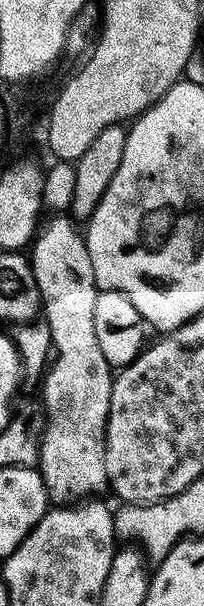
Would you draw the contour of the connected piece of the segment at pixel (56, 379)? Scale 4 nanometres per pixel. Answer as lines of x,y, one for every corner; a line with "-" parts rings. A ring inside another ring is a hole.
57,213
49,218
53,219
47,220
46,218
44,220
39,234
31,243
31,250
33,249
33,255
31,254
33,276
35,277
37,288
41,294
43,319
49,324
52,350
55,352
43,376
43,390
45,389
45,403
43,403
45,429
41,435
39,470
41,480
44,481
45,488
49,490
50,500
57,505
68,505
74,501
84,500
86,497
96,496
98,493
101,493
103,489
106,490
109,474
107,473
107,465
105,464
105,423
109,420
109,410
113,404
113,380
115,378
115,371
114,368
109,366
107,357
103,357
103,349
99,349
99,337
95,337
95,301
97,300
99,288
95,281
95,269
91,269
91,257
87,253
85,236
79,230
79,227
77,231
76,226
78,226
78,224
74,222
68,214

